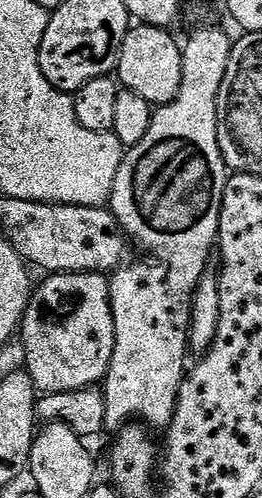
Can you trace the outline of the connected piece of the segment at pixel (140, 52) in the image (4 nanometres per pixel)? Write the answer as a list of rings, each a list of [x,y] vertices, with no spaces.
[[[133,25],[122,44],[120,59],[115,68],[123,89],[142,96],[142,100],[152,103],[156,108],[173,102],[178,96],[185,66],[181,43],[176,43],[168,34],[171,33],[162,26]]]

